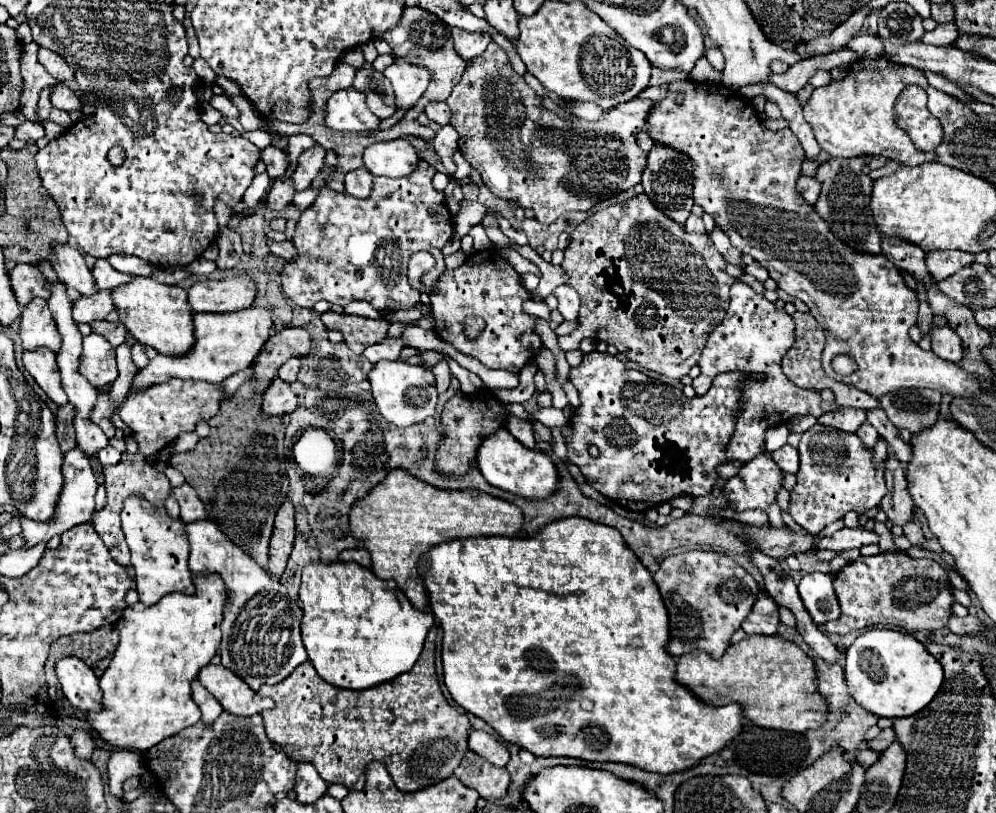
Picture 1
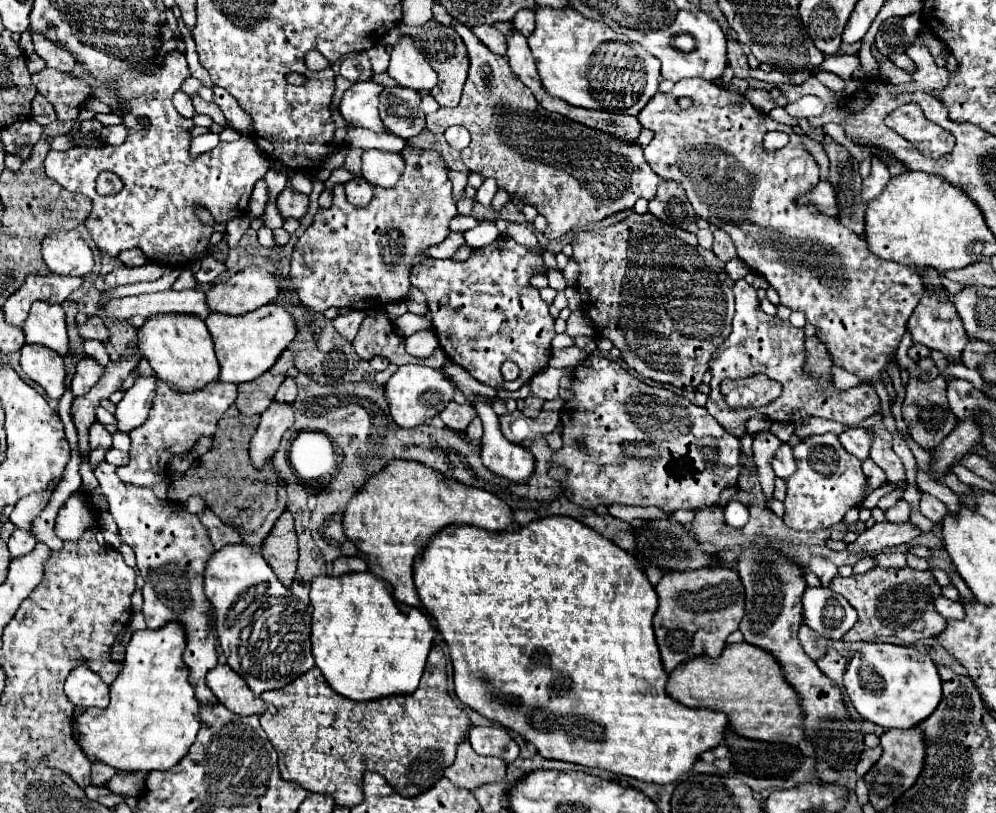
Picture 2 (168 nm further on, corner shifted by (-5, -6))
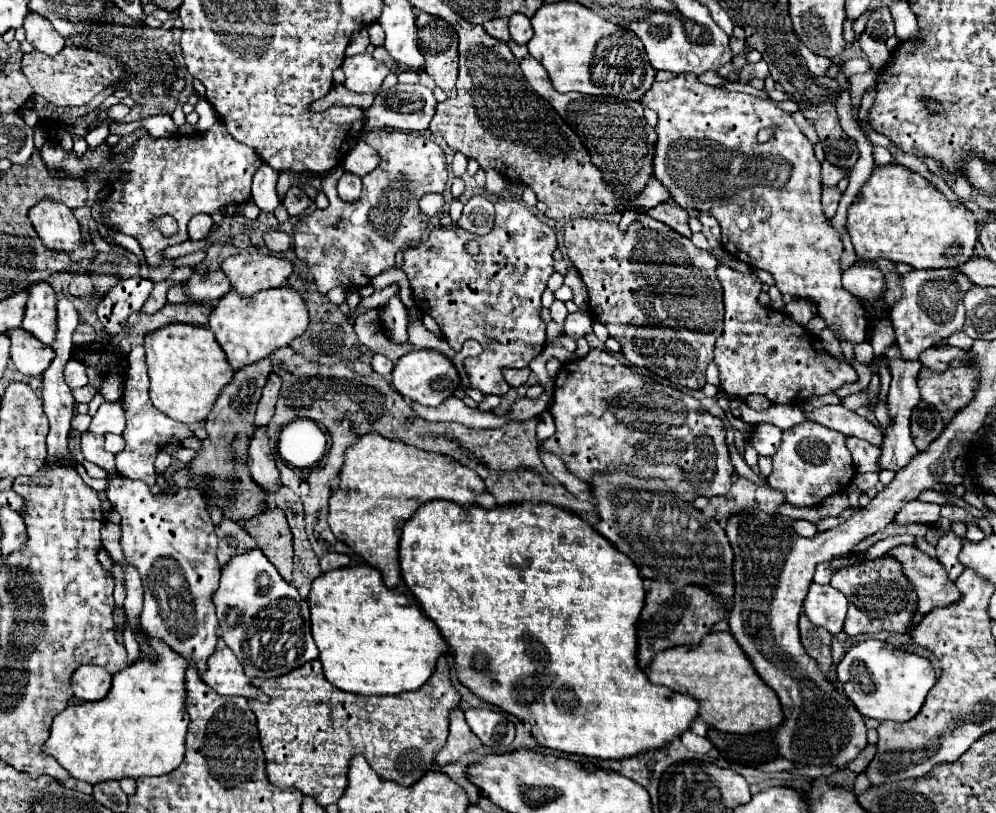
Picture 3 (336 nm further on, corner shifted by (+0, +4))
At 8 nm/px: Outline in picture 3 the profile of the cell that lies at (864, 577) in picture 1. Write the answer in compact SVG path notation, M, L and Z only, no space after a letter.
M883 555L879 559L871 559L861 565L841 567L833 573L831 585L843 591L849 599L849 611L843 627L843 631L849 637L875 631L895 631L895 633L909 631L917 611L917 593L913 585L909 585L905 573L901 573L901 563L897 559Z

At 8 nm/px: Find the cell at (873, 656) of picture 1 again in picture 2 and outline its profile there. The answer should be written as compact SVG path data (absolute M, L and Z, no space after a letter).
M864 643L848 663L844 689L860 717L884 729L916 727L942 699L942 681L932 659L916 649L890 643Z

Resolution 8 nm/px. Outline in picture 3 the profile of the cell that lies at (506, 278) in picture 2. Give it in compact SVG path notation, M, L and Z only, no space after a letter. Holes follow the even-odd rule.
M497 199L497 201L493 201L493 203L495 203L495 225L493 225L493 229L491 229L487 235L477 237L477 235L471 235L469 231L463 231L461 227L451 227L451 229L439 227L439 229L433 229L433 231L429 233L429 239L421 241L417 247L413 247L413 249L409 249L409 251L405 253L403 271L405 271L405 275L409 277L409 283L411 283L411 289L413 289L413 297L415 297L415 305L419 307L419 311L431 315L431 317L439 323L441 333L445 335L445 339L449 341L449 345L451 345L455 351L461 351L461 345L463 345L467 339L475 339L475 341L481 343L483 353L477 355L477 357L465 359L465 369L467 369L467 373L469 373L469 377L471 377L471 387L475 387L475 389L479 389L479 391L483 391L483 393L505 395L505 393L509 391L509 383L503 379L501 369L503 369L503 367L523 369L523 367L527 367L527 365L543 351L543 347L545 347L545 341L547 341L547 337L545 337L545 327L547 327L547 325L545 325L545 321L541 319L541 293L545 291L547 279L549 279L549 275L553 273L553 251L557 249L557 239L555 239L555 231L553 231L547 223L539 221L539 219L537 219L525 205L521 205L519 201ZM471 239L475 239L475 241L479 243L479 255L475 255L475 257L471 257L471 255L463 249L463 243L467 243L467 241L471 241Z

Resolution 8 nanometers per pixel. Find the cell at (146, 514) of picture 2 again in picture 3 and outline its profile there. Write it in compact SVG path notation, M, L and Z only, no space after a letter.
M107 473L105 477L107 481L107 489L105 489L105 495L107 499L111 501L111 507L121 515L121 547L123 547L123 553L125 553L125 559L141 573L141 581L143 581L143 587L145 587L145 603L143 603L143 613L141 613L141 627L145 633L149 633L151 637L157 637L161 641L165 641L175 653L187 657L187 659L193 659L195 661L195 667L199 671L199 675L205 673L207 669L207 659L209 655L215 653L215 645L217 645L217 617L215 617L215 605L213 605L213 593L215 589L219 587L219 561L215 557L215 551L217 551L217 535L213 531L213 521L205 509L205 499L201 497L201 493L197 493L195 489L181 489L173 495L169 493L151 493L149 485L145 481L133 481L129 477L123 477L119 473Z

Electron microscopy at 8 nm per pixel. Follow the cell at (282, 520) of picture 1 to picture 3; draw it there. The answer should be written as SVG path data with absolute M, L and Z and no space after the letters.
M267 509L265 513L243 523L247 533L257 541L257 547L277 567L285 581L291 581L293 565L293 537L281 509Z

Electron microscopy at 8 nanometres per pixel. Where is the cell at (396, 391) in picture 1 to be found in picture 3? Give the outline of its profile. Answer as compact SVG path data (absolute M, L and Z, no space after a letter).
M417 349L417 351L411 351L407 355L403 355L393 371L391 371L391 377L393 377L393 387L409 401L413 403L421 403L421 405L429 405L429 407L437 407L441 405L447 397L451 397L457 387L459 387L459 375L455 371L455 367L451 365L449 359L445 359L445 355L441 353L435 353L435 351L423 351L423 349Z

